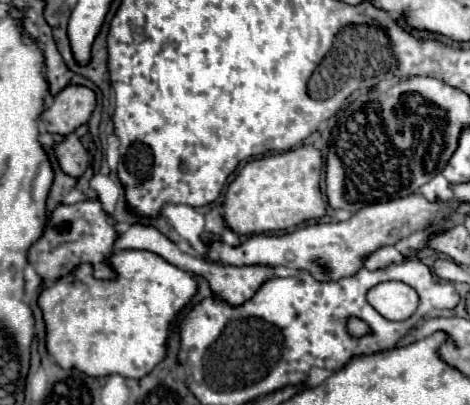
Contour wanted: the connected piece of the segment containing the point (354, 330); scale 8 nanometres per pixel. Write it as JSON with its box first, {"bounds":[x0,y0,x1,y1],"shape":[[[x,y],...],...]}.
{"bounds":[347,318,371,338],"shape":[[[349,318],[347,320],[347,332],[349,332],[349,336],[355,336],[355,338],[361,338],[361,336],[365,336],[365,334],[371,334],[371,328],[369,328],[369,324],[367,322],[363,322],[361,318]]]}

